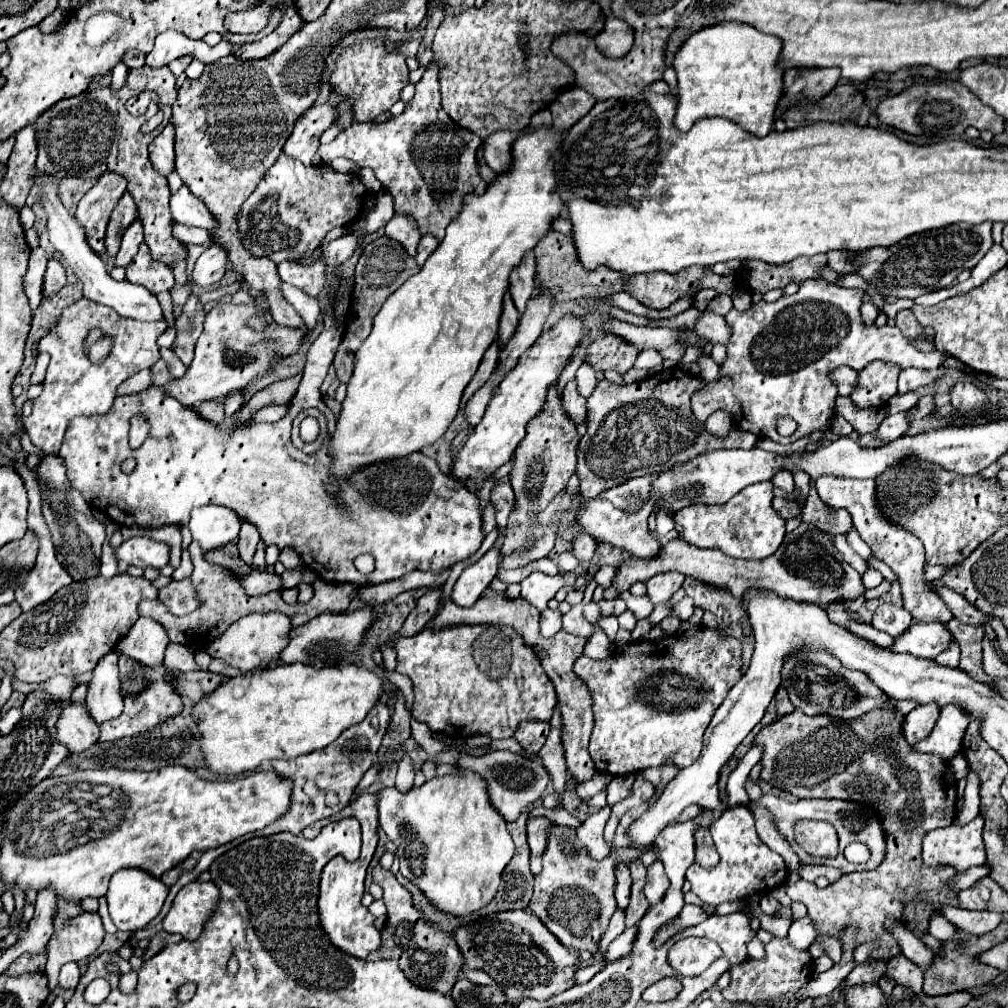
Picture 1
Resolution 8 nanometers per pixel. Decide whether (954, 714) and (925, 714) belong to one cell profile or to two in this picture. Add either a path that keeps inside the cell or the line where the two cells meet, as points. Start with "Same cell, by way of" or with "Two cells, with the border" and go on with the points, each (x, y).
Two cells, with the border (913, 746), (932, 733), (940, 716), (941, 708)

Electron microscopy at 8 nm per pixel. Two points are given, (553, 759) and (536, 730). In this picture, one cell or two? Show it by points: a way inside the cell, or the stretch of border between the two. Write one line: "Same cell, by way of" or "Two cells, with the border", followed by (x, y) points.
Two cells, with the border (537, 757), (537, 754), (544, 746), (548, 734), (550, 732), (549, 722)

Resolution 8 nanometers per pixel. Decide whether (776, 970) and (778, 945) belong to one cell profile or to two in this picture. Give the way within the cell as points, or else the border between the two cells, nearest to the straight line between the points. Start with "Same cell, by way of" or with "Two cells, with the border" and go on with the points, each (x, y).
Same cell, by way of (773, 956)

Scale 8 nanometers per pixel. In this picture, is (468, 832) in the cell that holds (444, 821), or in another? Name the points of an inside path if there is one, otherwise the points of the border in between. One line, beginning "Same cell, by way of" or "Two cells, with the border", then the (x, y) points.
Same cell, by way of (456, 827)

